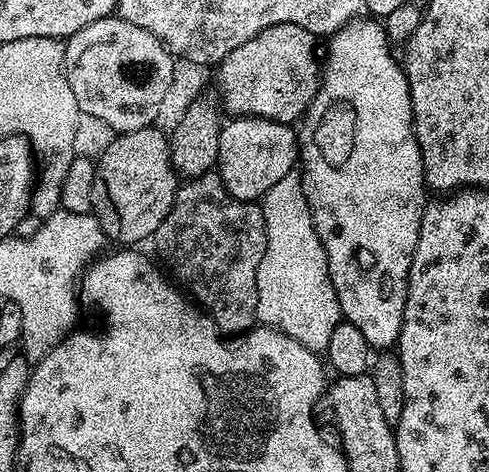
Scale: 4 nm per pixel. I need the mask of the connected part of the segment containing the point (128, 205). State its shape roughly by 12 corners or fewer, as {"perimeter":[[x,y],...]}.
{"perimeter":[[118,133],[91,212],[121,247],[150,240],[179,188],[168,136]]}

